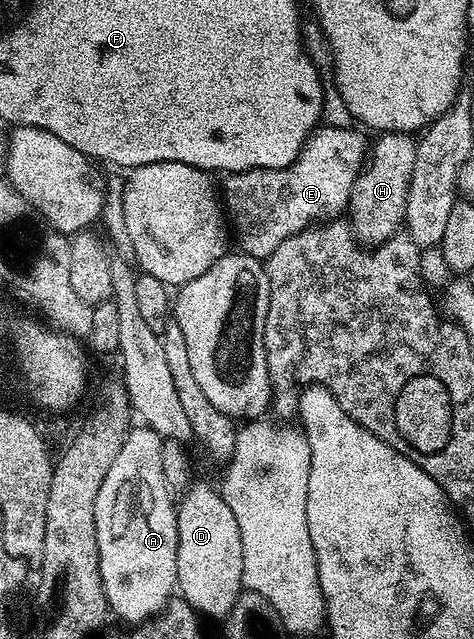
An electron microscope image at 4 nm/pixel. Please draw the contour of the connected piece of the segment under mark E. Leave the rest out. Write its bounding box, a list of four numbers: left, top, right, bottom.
[221,125,369,261]

